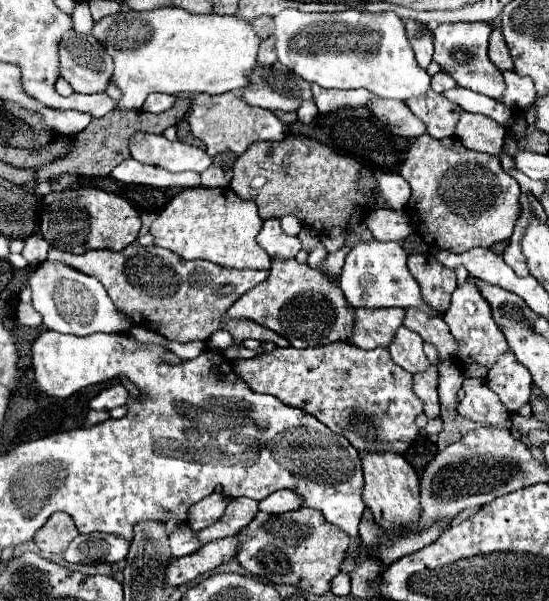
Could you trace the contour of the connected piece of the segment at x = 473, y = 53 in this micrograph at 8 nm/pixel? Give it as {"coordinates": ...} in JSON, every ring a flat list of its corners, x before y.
{"coordinates":[[457,22,457,24,439,24,433,32,435,54,433,60,439,62,441,70,449,74,459,86,469,88,473,92,485,94,495,100,503,100,505,82,495,64,489,62,487,56,487,40,491,34,491,26,485,22]]}

